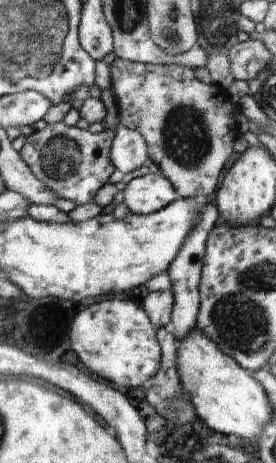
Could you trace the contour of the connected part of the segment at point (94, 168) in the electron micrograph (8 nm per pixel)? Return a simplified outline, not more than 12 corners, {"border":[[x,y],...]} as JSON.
{"border":[[62,121],[19,154],[45,188],[82,205],[114,170],[114,128]]}

